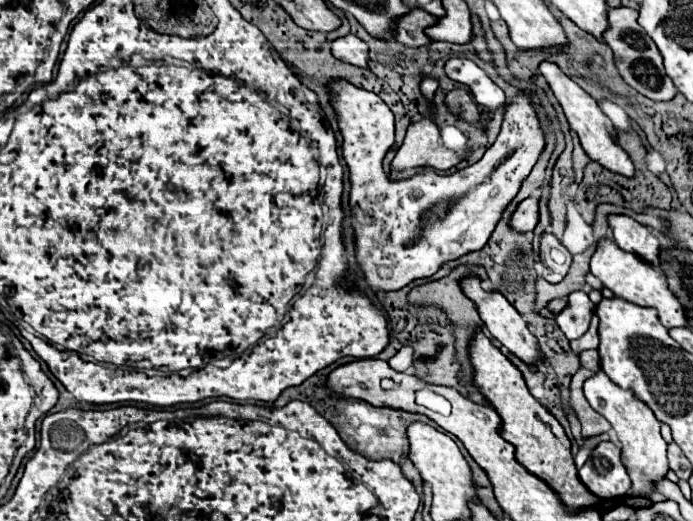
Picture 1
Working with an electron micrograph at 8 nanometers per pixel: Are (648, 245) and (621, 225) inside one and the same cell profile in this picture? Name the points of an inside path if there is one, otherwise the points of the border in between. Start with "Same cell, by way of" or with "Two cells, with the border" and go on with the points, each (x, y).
Same cell, by way of (632, 242)

